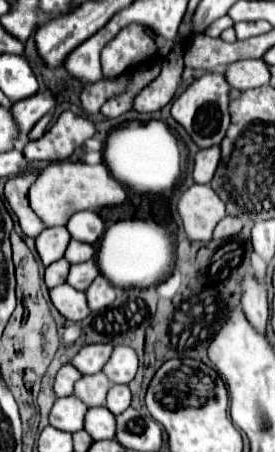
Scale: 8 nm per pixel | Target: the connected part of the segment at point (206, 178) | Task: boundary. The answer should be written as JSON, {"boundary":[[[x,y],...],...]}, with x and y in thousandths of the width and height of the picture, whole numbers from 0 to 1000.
{"boundary":[[[793,323],[720,332],[720,341],[705,345],[705,376],[698,376],[705,403],[764,407],[778,381],[785,381],[785,367],[793,367]]]}

